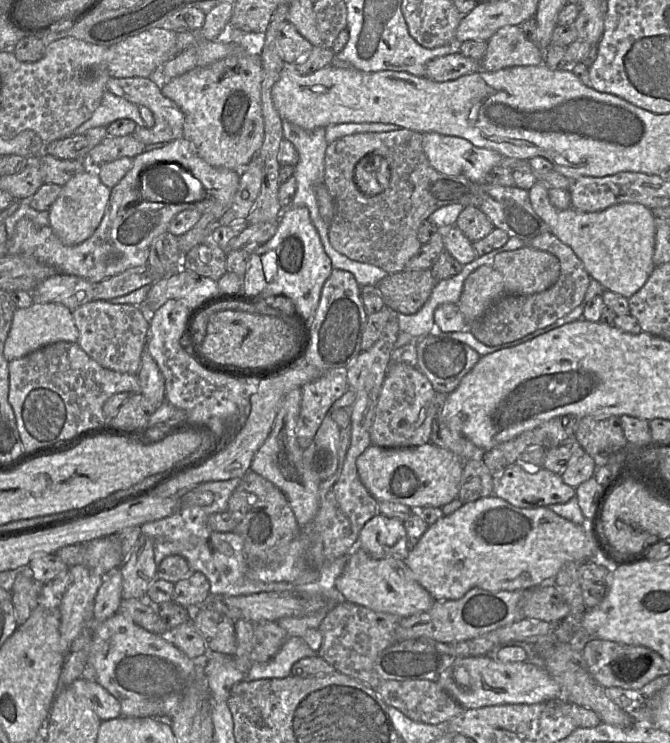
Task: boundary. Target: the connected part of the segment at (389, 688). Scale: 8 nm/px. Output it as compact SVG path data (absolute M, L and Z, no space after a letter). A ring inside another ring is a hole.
M386 680L382 681L375 692L389 706L402 712L413 721L430 725L447 724L461 714L464 708L437 681L429 680Z

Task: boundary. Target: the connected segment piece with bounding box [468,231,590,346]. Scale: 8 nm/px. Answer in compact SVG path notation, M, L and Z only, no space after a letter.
M547 231L526 242L527 247L554 255L560 263L560 275L550 288L530 295L504 295L497 299L478 320L468 325L468 330L480 342L496 346L522 338L538 329L553 324L576 308L589 287L590 276L575 252Z

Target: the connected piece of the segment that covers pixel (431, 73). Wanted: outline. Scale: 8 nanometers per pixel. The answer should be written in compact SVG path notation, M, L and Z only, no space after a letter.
M459 53L448 54L427 63L425 78L436 82L446 82L480 70L481 66L478 60L465 57Z

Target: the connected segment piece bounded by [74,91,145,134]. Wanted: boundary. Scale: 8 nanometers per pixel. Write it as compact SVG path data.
M105 91L100 105L93 112L91 118L79 126L74 134L85 134L87 130L97 127L107 127L117 119L130 119L139 127L145 127L145 122L136 105L109 91Z

